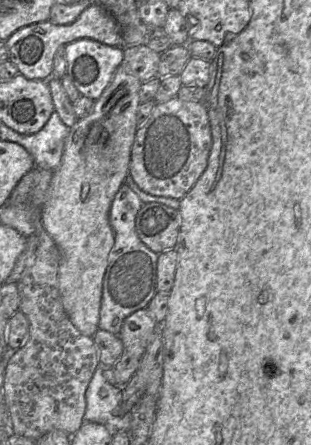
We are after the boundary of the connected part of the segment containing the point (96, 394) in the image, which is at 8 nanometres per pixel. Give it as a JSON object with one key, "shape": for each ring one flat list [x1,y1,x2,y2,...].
{"shape":[[98,365,86,390,84,421,96,422,115,429,126,428,123,422,130,422,132,412,121,416,118,410,120,386,110,384,103,375,103,365]]}

